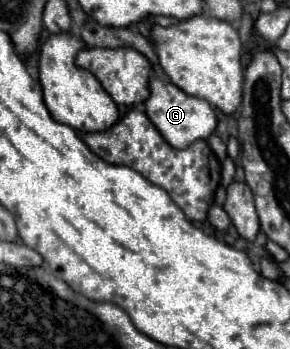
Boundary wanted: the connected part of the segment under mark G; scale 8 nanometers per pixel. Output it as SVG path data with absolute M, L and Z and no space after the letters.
M162 78L150 80L150 98L146 100L144 106L146 106L148 118L154 122L154 126L164 136L164 140L168 140L168 144L172 144L174 148L188 148L188 144L196 140L208 140L218 124L218 120L214 118L216 112L204 98L188 96L172 82Z

